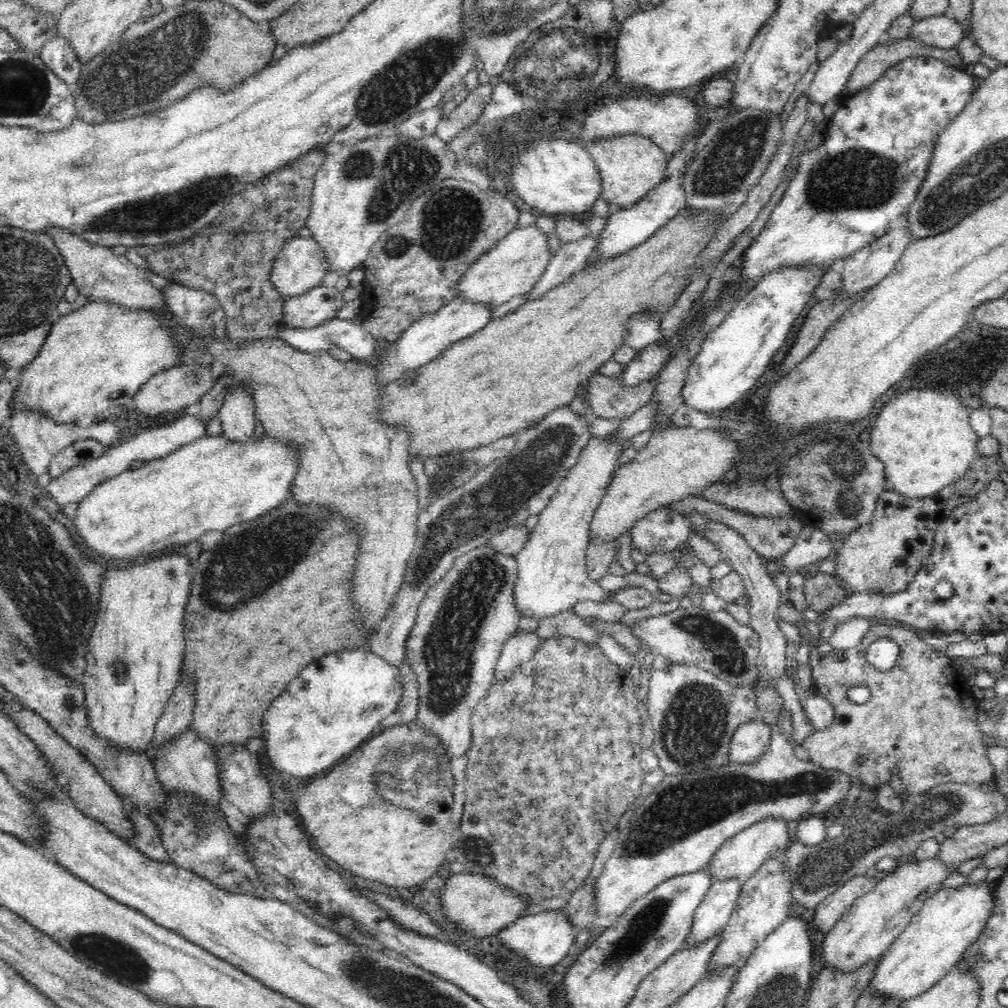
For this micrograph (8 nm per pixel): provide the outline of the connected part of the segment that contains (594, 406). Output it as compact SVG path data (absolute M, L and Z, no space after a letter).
M596 370L585 382L588 384L590 411L600 418L614 418L622 422L648 403L658 375L638 386L626 387L614 377Z

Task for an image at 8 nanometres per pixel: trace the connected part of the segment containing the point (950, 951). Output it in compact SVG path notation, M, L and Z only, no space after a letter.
M983 882L979 886L965 884L940 889L924 900L920 910L912 916L908 928L892 940L888 950L880 954L865 990L869 990L875 998L884 998L889 1004L902 1004L931 990L953 969L966 946L972 944L984 930L988 914L992 912L990 890L993 884Z

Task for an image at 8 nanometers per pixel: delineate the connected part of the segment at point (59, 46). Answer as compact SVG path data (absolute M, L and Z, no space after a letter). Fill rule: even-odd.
M52 38L39 52L39 60L67 85L80 79L83 65L66 40Z

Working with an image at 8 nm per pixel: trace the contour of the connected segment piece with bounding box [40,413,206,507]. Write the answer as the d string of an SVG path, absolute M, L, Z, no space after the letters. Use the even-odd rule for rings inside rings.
M194 413L180 416L174 422L171 422L171 425L158 428L158 430L136 432L136 434L130 432L122 442L108 446L102 456L87 462L85 465L68 469L60 474L60 476L52 478L40 491L43 491L44 496L52 499L56 503L56 506L62 507L69 502L78 503L84 496L88 496L88 492L92 488L98 486L98 482L102 482L106 478L114 478L117 474L122 474L126 468L130 467L130 464L134 460L151 461L162 458L173 450L176 450L176 448L204 437L204 434L206 434L206 423L202 423L200 417L196 417Z

